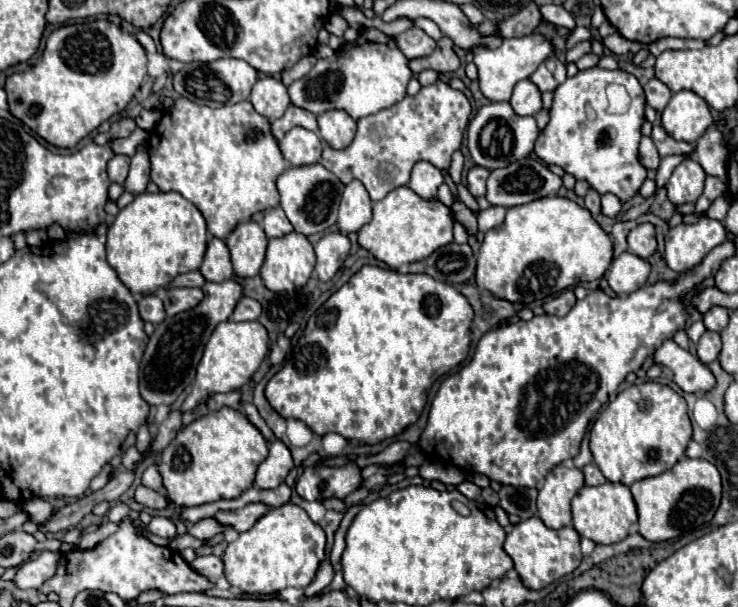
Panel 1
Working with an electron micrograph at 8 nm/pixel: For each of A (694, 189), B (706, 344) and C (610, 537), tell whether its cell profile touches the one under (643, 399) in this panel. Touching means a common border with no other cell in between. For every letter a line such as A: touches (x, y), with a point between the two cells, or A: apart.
A: apart
B: apart
C: touches (617, 482)

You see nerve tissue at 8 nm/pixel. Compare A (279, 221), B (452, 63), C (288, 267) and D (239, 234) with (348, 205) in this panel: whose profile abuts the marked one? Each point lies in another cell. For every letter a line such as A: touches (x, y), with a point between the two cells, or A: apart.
A: apart
B: apart
C: apart
D: apart

